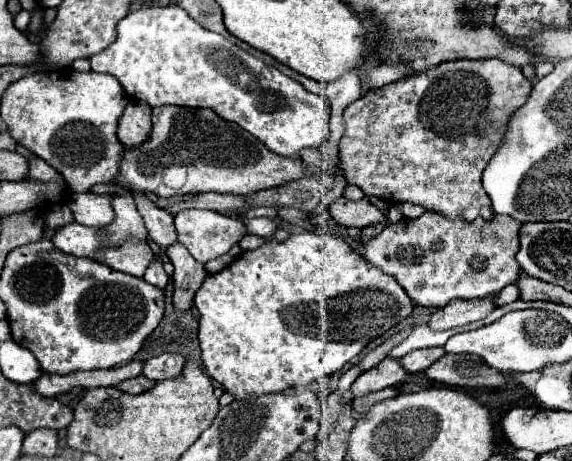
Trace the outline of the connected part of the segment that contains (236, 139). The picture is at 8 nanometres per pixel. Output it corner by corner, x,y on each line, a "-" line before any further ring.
160,106
152,110
152,134
150,140
138,148
128,148
120,164
120,184
156,196
180,196
180,194
202,194
202,192
220,192
220,194
252,194
266,188
276,188
292,180
304,178
308,166
302,158
288,160
270,152
260,140
248,134
244,128
222,120
212,110
206,108
180,108
180,106

